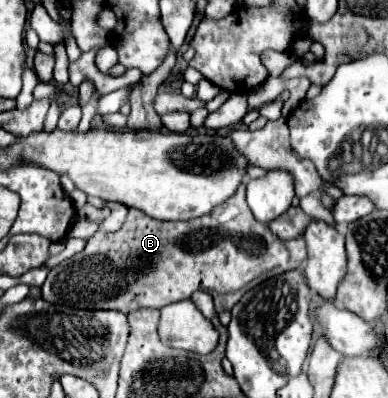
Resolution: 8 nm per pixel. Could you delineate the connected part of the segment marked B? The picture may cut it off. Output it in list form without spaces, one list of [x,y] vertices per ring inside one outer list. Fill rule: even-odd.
[[[240,183],[240,189],[224,205],[192,221],[156,221],[140,209],[130,209],[120,231],[96,231],[84,251],[52,267],[42,285],[42,297],[48,303],[80,309],[118,309],[132,313],[140,307],[162,309],[164,305],[176,303],[178,273],[208,273],[204,275],[208,277],[208,285],[202,289],[234,293],[268,275],[280,275],[292,269],[294,261],[296,269],[302,267],[306,261],[304,239],[298,237],[298,249],[288,253],[286,243],[252,217],[244,189],[246,183]],[[242,273],[244,281],[240,281]],[[210,277],[212,281],[220,277],[220,285],[210,283]],[[228,277],[232,277],[230,283]]]

